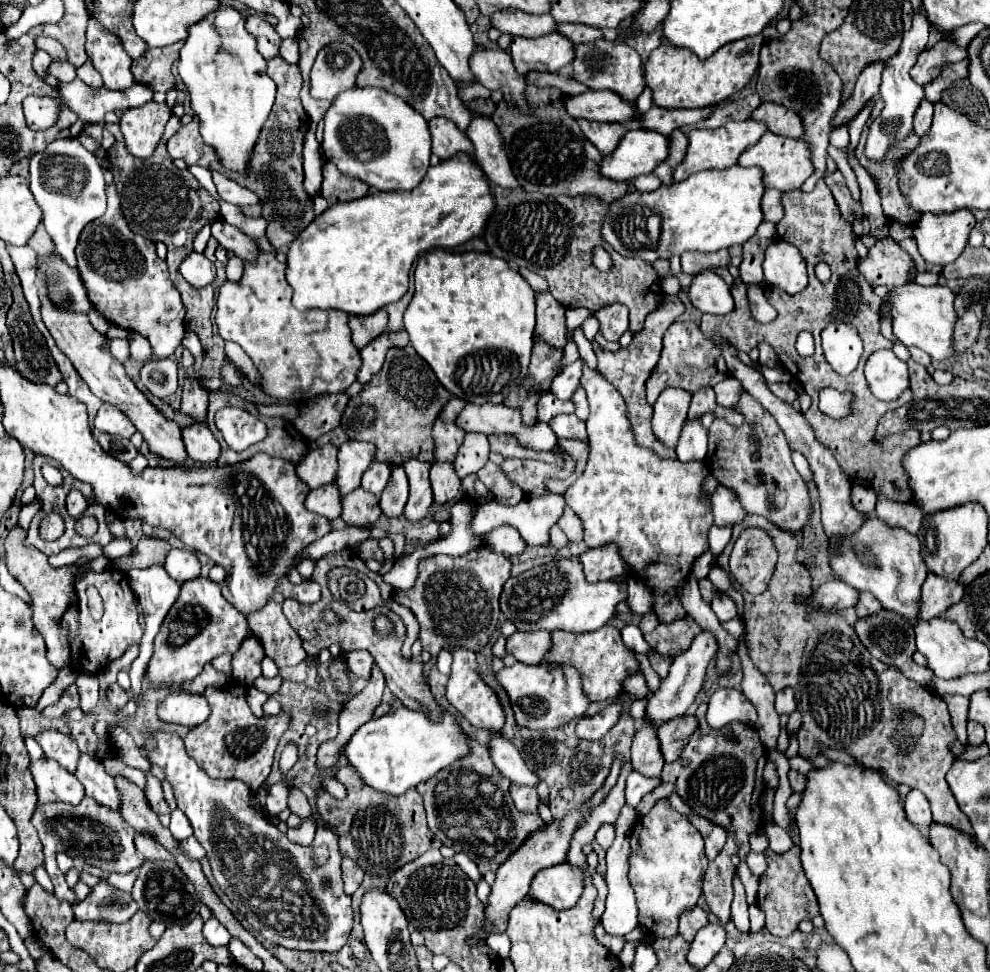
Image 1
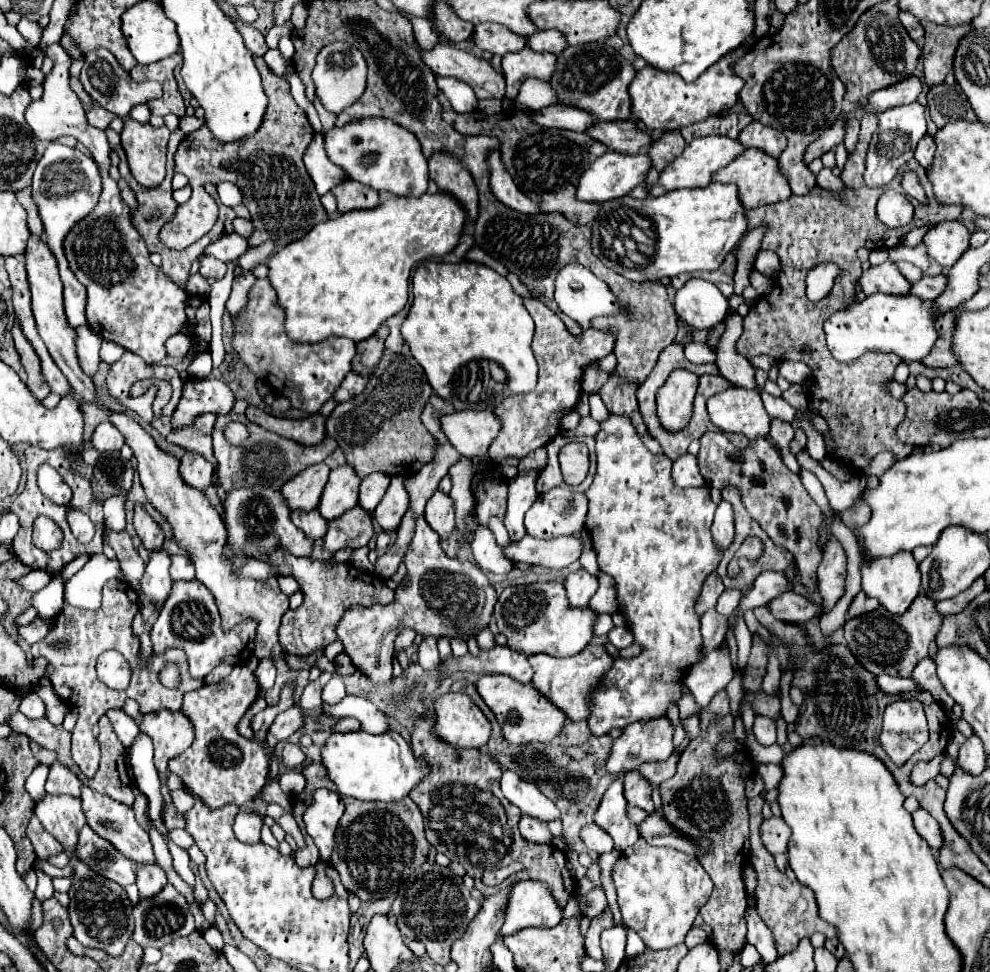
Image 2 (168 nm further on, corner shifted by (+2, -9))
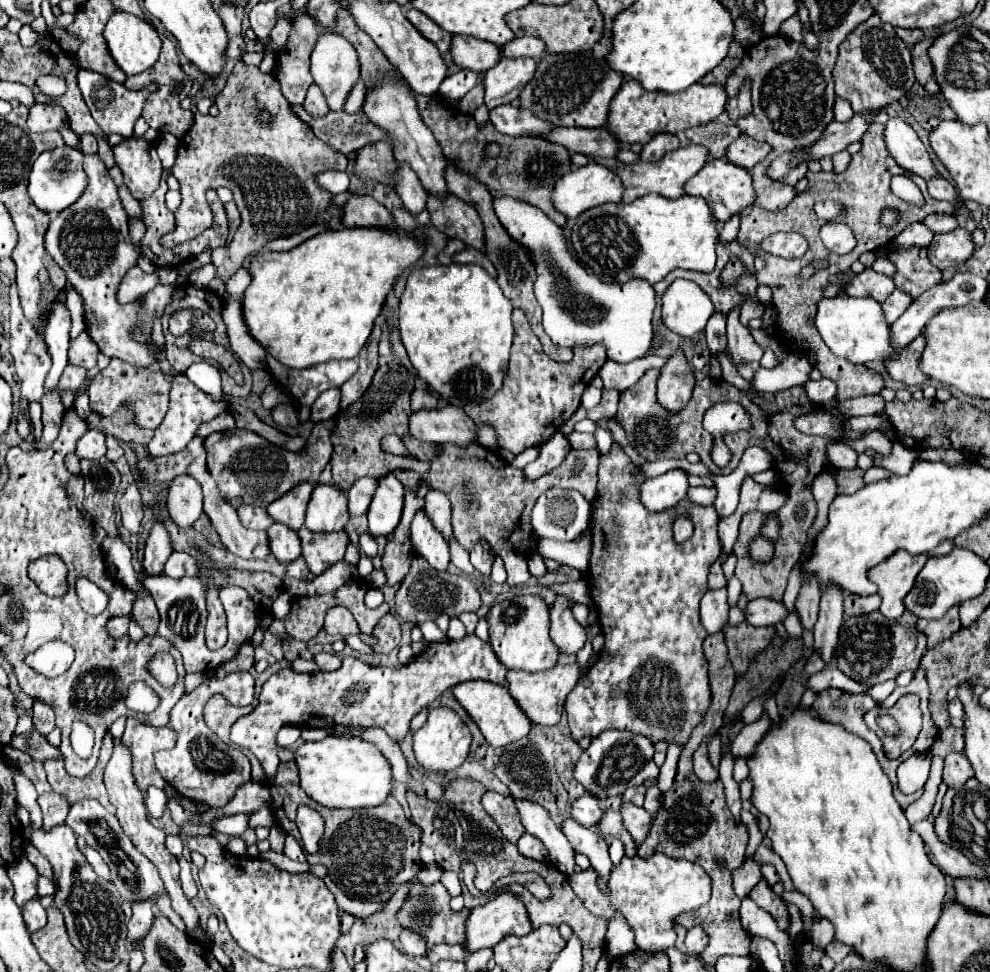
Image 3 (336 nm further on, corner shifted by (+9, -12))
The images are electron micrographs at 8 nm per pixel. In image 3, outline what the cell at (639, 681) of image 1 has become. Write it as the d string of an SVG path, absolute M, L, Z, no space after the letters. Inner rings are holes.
M617 443L611 445L609 453L601 455L599 457L599 471L597 471L597 477L599 477L599 487L597 487L597 493L595 493L595 499L591 501L591 523L589 523L589 531L591 531L591 559L589 559L589 591L591 591L591 599L595 601L597 605L597 613L599 613L599 623L601 623L601 633L605 637L605 647L603 651L599 653L599 659L597 663L579 679L579 683L575 685L575 689L567 695L567 703L565 703L565 711L567 711L567 717L569 717L569 727L571 727L571 735L575 739L583 739L583 737L593 737L593 735L599 735L607 729L627 729L631 733L639 733L639 735L645 735L649 737L653 743L659 741L659 739L665 739L667 743L671 741L677 741L677 743L687 743L693 727L699 725L699 721L703 719L703 713L707 711L709 703L711 703L711 691L709 691L709 679L707 679L707 661L703 657L703 649L701 649L701 643L703 639L707 637L701 621L699 621L699 601L701 597L707 593L707 575L709 575L709 567L721 557L721 541L719 541L719 535L717 535L717 523L719 523L719 517L715 513L715 509L709 505L709 507L703 507L703 505L695 505L691 503L687 497L681 499L673 509L667 509L667 511L659 511L659 513L651 513L643 507L641 503L641 483L647 481L645 475L639 473L637 465L625 455L623 447L619 447ZM687 513L689 519L693 521L693 527L695 527L695 533L689 541L685 543L675 543L673 539L673 523L675 519L679 519L679 515Z

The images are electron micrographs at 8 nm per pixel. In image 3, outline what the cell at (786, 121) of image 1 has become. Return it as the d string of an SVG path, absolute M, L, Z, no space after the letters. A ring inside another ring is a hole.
M739 135L727 149L727 159L731 163L739 163L739 167L745 169L753 169L757 163L761 163L765 159L765 155L771 153L771 145L767 143L759 143L755 139L751 139L749 135Z

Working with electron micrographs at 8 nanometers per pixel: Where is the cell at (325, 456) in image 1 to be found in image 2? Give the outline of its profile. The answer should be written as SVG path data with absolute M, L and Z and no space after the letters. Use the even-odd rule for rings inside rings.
M322 462L322 464L314 464L306 470L302 470L298 476L294 476L294 480L288 480L282 486L282 496L288 502L290 510L316 510L318 508L318 500L322 496L322 488L328 480L330 468Z

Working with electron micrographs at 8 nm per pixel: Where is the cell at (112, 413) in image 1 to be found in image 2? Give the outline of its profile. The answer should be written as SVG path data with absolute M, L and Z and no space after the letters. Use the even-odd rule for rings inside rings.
M102 422L96 426L94 434L92 434L92 446L98 452L108 452L108 450L120 450L124 446L122 434L118 432L118 428L112 422Z

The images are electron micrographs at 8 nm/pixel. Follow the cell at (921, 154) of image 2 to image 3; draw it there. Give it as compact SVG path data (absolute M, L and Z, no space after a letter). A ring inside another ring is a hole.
M935 175L935 179L927 179L927 189L929 189L931 197L951 201L955 205L955 209L959 209L959 205L955 203L955 197L957 197L955 187L943 175Z

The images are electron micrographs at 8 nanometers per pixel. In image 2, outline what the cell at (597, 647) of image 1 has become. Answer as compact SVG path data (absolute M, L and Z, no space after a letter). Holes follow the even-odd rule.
M586 646L582 652L578 652L578 656L570 656L564 660L558 660L554 656L530 656L530 666L534 670L532 676L532 686L546 696L556 708L560 708L568 720L586 720L588 712L588 696L590 696L590 688L594 688L594 684L598 684L598 680L602 678L602 672L606 672L606 668L610 668L610 660L612 656L604 650L604 646Z

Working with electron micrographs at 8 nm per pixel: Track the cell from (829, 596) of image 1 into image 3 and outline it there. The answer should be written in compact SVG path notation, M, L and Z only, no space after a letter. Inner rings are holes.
M753 599L753 601L749 601L747 611L745 611L747 623L751 623L755 627L777 625L777 623L785 621L787 615L789 615L789 611L783 605L783 601L775 603L773 599Z

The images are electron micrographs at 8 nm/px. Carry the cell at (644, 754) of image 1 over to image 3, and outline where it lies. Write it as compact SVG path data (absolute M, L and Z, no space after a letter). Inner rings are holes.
M621 803L621 817L623 817L623 825L631 833L631 837L637 843L643 843L643 839L649 833L653 815L635 803Z

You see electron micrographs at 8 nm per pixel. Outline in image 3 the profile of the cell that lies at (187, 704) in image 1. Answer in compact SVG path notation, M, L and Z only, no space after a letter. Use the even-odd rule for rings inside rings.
M133 717L127 719L123 743L133 753L133 775L139 789L145 793L149 785L165 787L165 779L159 771L153 771L153 753L157 749L171 749L177 743L177 735L171 727L151 727Z

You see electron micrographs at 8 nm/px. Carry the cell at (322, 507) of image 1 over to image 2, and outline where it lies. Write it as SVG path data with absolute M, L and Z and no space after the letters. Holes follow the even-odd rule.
M318 510L314 512L292 512L292 522L296 524L298 530L302 530L308 538L318 540L326 534L326 520L322 520L322 516L318 516Z

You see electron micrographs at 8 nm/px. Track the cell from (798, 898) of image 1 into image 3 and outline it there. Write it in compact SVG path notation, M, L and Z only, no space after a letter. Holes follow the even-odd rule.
M761 879L755 887L753 887L753 891L749 893L749 897L759 905L759 907L763 907L763 909L767 909L769 913L771 913L771 917L775 919L775 923L777 923L777 927L781 929L781 931L787 931L787 927L789 927L789 911L787 911L787 905L785 905L785 901L779 897L779 895L775 895L773 891L771 891L771 887L769 887L769 883L765 881L765 879Z

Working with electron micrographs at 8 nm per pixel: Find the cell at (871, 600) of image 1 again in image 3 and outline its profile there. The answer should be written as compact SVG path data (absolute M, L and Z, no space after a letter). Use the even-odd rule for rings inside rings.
M845 595L845 615L847 615L847 617L877 611L879 605L881 605L881 597L879 597L879 595L869 595L869 597Z

